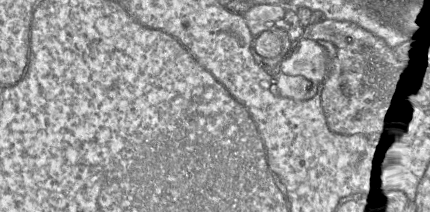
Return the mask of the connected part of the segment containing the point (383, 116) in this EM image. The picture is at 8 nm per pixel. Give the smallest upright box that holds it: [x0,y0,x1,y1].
[303,19,409,134]

